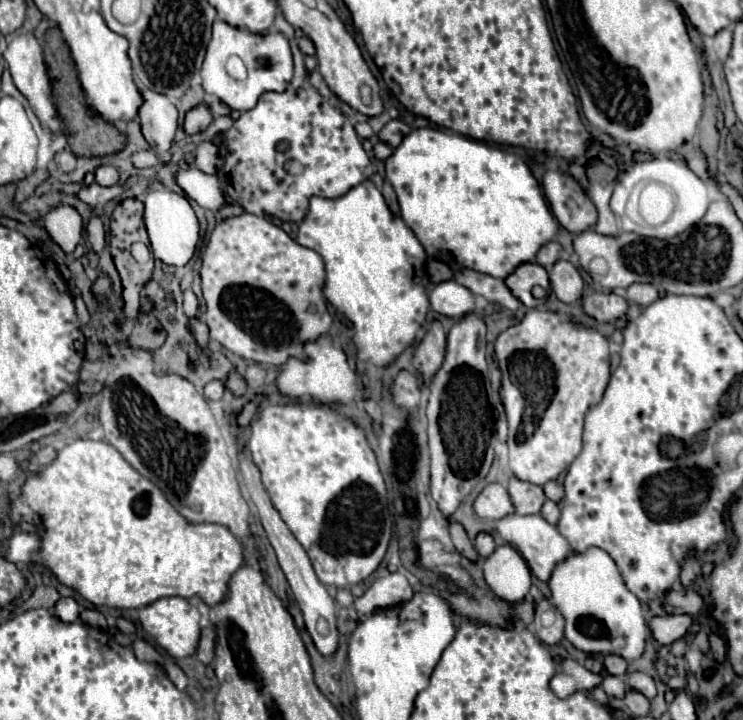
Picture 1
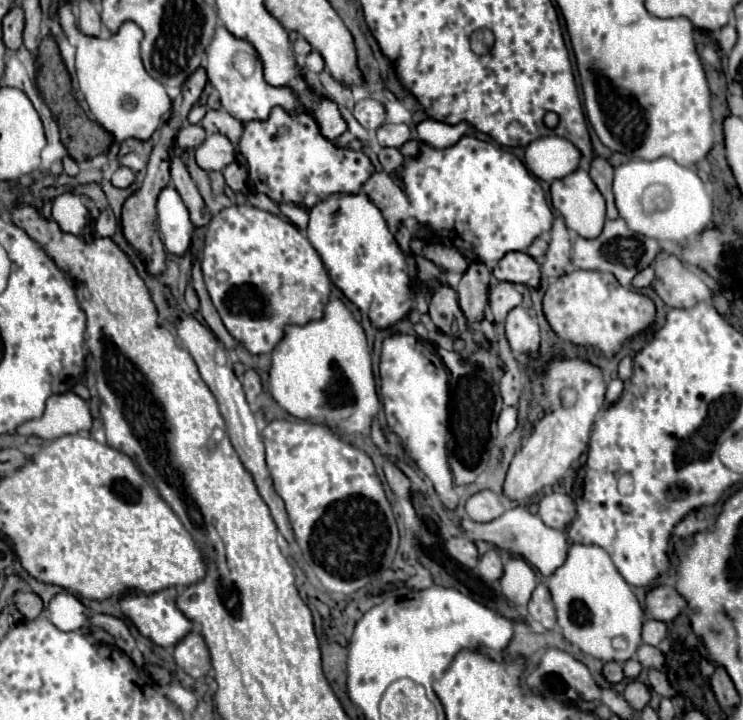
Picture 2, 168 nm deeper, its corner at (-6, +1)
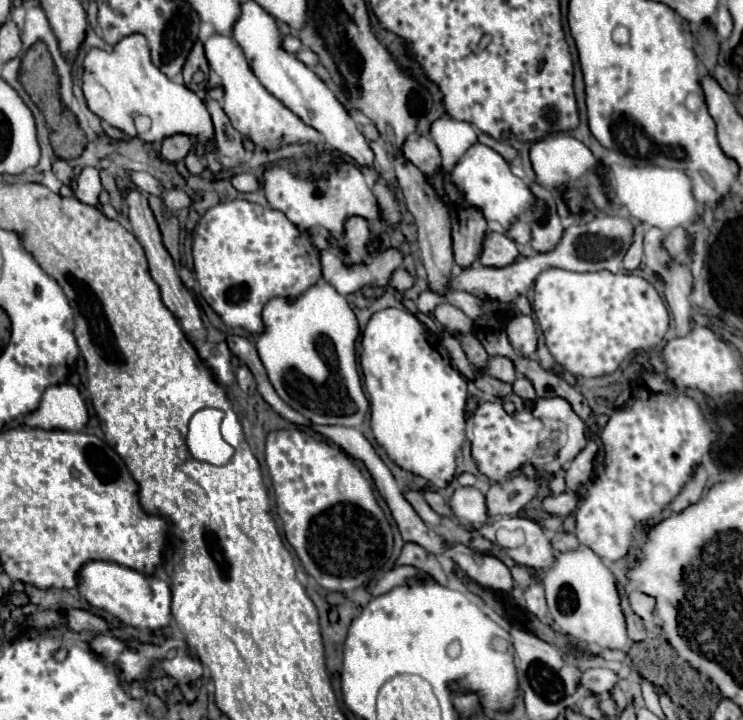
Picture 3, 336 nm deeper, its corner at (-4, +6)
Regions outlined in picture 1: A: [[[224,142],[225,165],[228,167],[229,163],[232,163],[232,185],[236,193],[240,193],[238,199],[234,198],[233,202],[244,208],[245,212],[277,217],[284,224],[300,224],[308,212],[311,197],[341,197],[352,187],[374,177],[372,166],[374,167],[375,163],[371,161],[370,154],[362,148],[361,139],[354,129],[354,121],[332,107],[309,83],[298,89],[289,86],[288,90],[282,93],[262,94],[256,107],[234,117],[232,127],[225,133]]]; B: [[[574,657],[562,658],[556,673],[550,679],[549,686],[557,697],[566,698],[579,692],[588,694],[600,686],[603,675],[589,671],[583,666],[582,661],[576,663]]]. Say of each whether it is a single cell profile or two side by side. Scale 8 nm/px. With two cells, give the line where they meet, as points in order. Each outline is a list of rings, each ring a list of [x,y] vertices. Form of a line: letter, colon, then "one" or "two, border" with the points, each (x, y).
A: one
B: one

